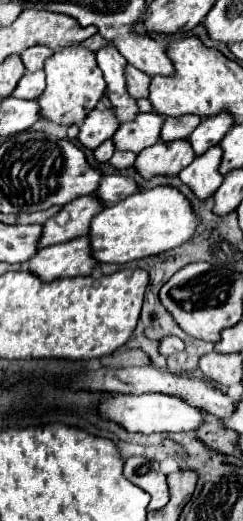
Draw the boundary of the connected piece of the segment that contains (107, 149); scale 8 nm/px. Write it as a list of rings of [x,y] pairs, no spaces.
[[[107,140],[107,142],[103,142],[103,144],[95,150],[95,158],[97,158],[97,162],[107,162],[107,160],[113,156],[113,152],[115,152],[113,140]]]

